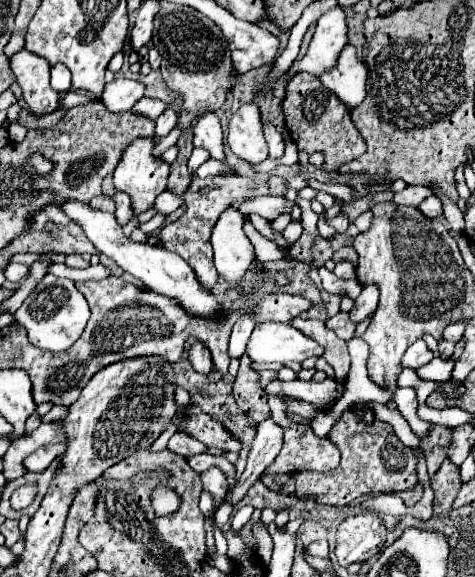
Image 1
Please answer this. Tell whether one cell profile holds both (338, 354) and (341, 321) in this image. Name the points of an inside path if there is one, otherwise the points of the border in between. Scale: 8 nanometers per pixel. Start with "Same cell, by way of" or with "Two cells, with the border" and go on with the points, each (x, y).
Two cells, with the border (325, 322), (326, 327), (328, 327), (329, 330), (334, 331), (334, 333), (336, 333), (336, 335), (338, 335), (340, 339), (343, 339), (347, 342)

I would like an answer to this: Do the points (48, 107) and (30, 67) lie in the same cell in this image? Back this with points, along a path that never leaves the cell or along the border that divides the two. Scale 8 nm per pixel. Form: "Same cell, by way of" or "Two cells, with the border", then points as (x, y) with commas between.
Same cell, by way of (39, 106), (39, 96)

